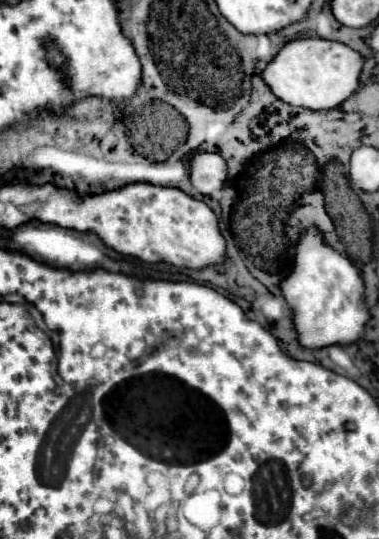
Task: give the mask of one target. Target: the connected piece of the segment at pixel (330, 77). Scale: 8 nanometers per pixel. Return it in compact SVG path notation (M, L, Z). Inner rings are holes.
M296 38L286 42L268 62L262 80L282 102L310 110L330 110L340 106L358 86L362 58L346 44L324 38Z

